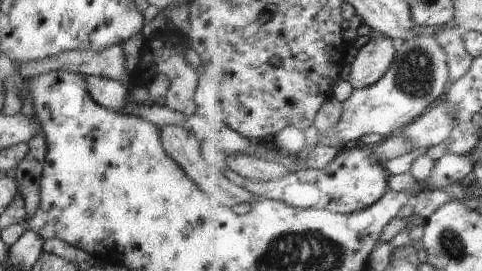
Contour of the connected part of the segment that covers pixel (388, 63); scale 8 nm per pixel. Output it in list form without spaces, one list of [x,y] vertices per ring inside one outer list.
[[[372,31],[366,43],[358,49],[357,55],[349,64],[348,83],[355,90],[363,90],[378,83],[395,62],[396,47],[390,36]]]

